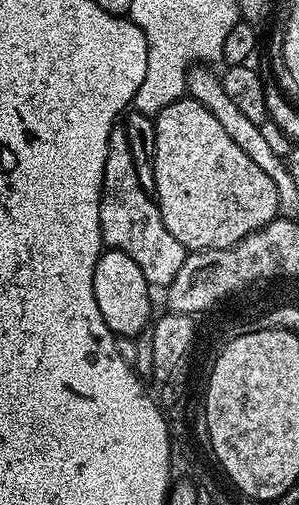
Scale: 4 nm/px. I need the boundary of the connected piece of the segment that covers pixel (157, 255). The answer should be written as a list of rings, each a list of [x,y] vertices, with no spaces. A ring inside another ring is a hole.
[[[115,125],[112,129],[102,168],[104,177],[100,201],[100,229],[103,244],[115,251],[128,253],[128,257],[132,257],[132,261],[140,265],[140,273],[144,273],[151,288],[166,289],[179,272],[188,252],[184,245],[180,245],[180,241],[176,241],[176,237],[172,237],[172,233],[168,233],[158,212],[157,202],[152,198],[151,192],[140,185],[125,126]]]

